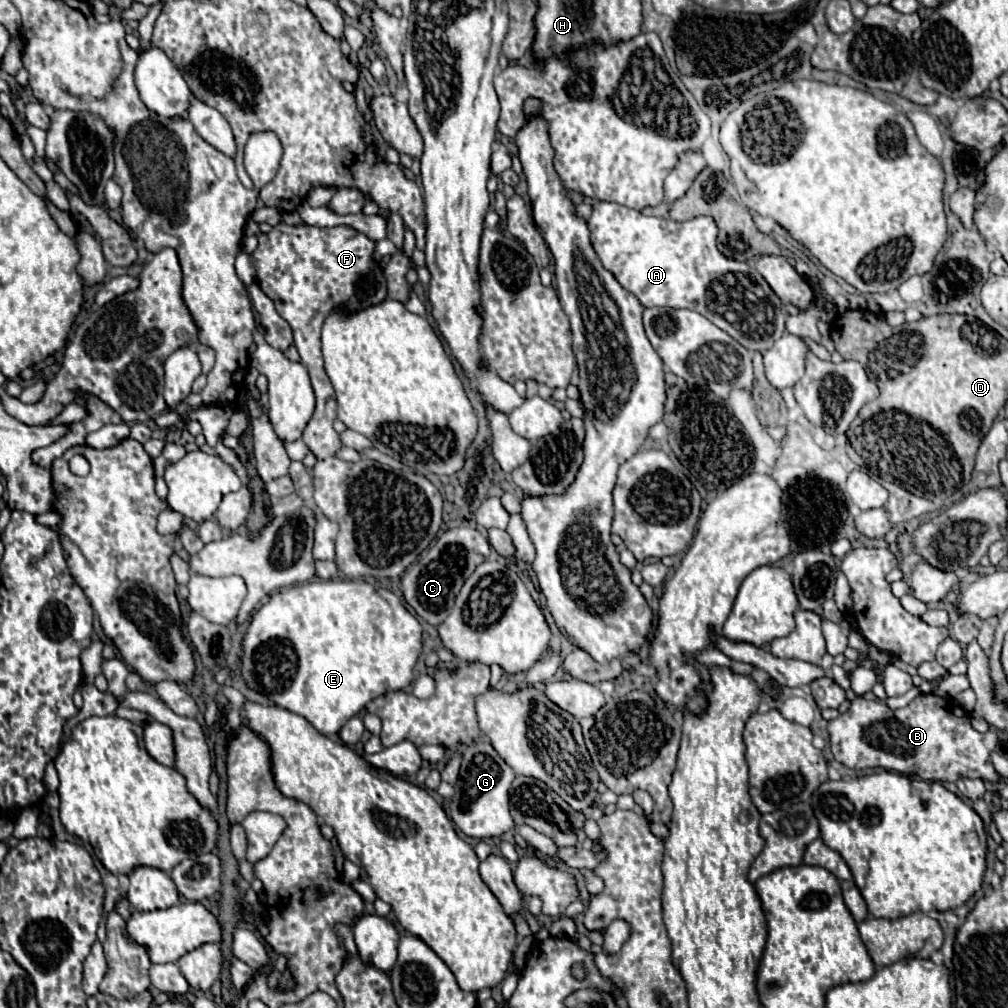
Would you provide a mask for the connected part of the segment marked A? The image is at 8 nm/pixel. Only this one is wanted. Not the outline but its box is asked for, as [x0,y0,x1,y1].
[588,202,786,352]

